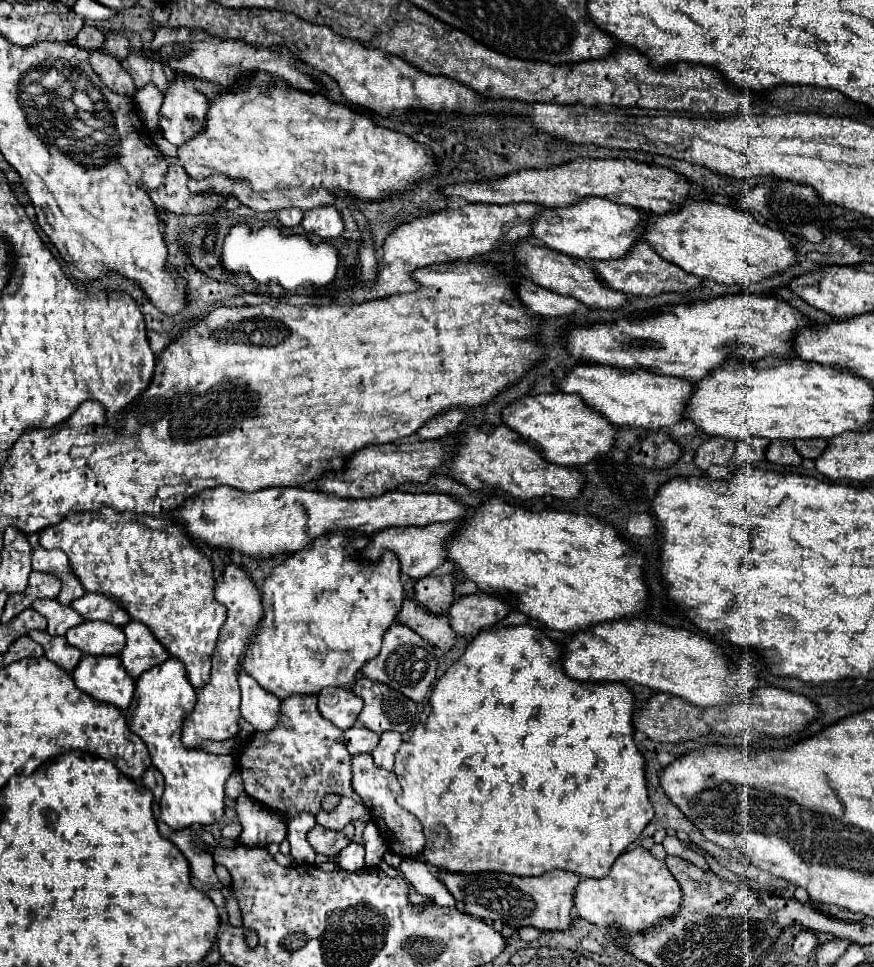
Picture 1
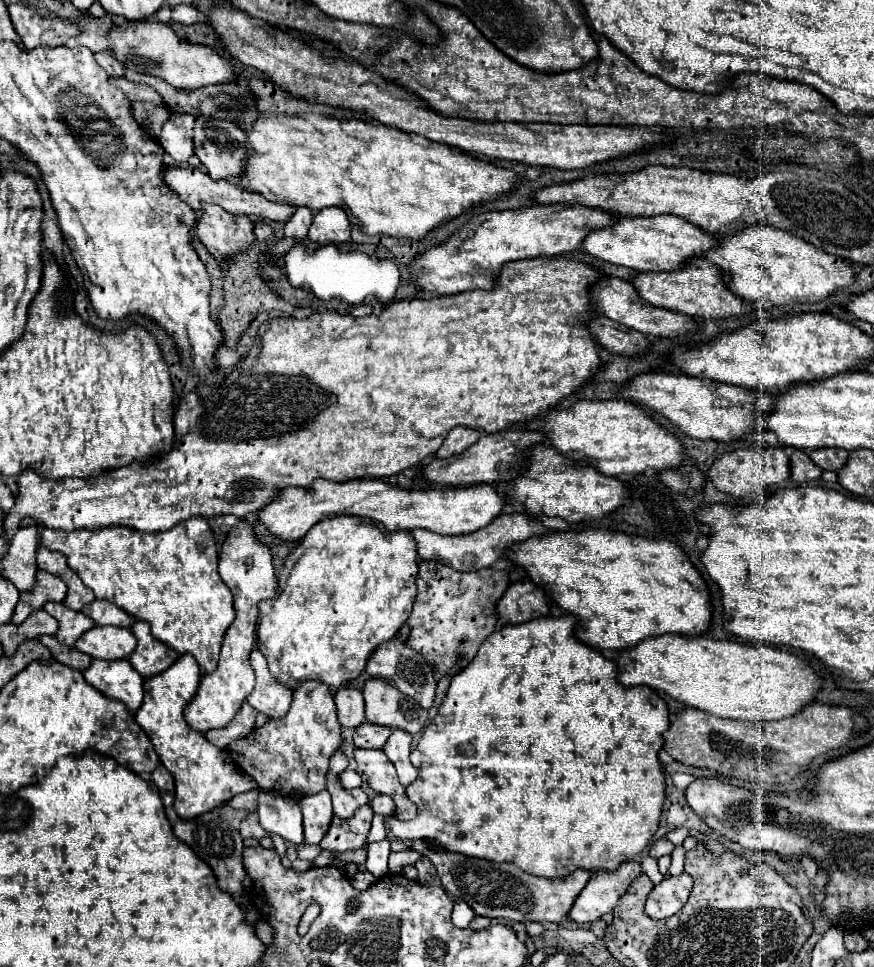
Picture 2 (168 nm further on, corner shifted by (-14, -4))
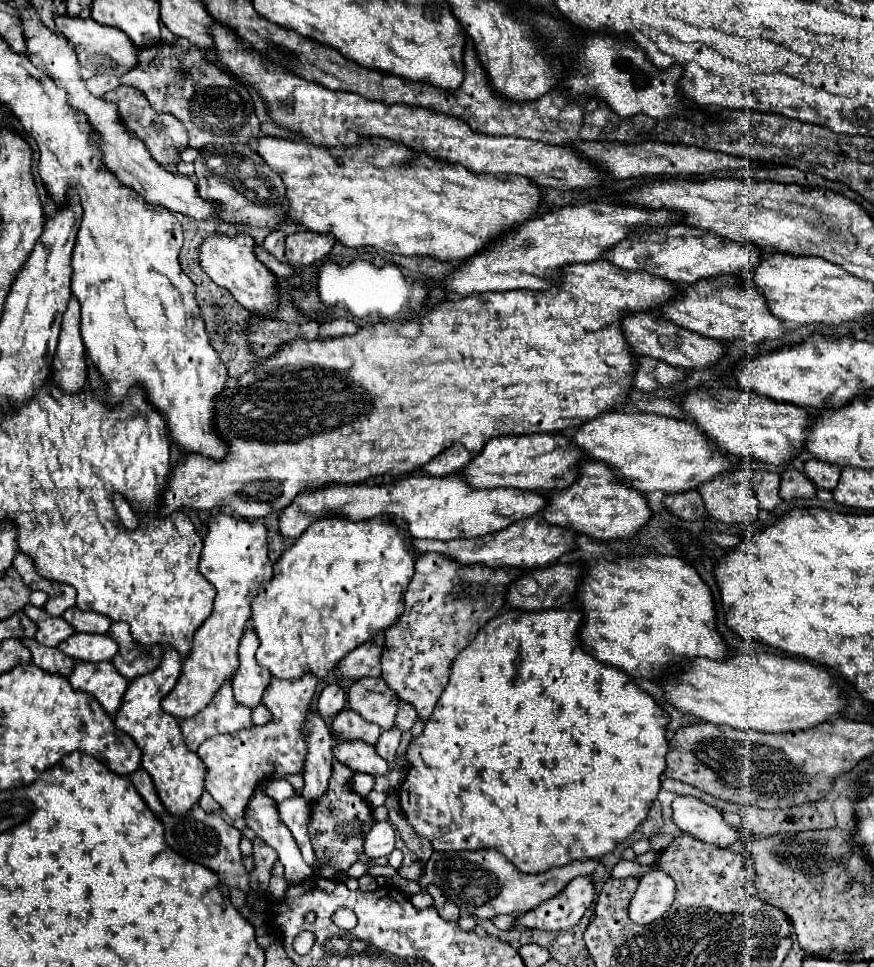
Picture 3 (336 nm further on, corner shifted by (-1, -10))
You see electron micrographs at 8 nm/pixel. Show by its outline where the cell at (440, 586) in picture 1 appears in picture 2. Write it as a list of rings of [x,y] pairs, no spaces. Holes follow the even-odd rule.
[[[420,560],[418,596],[408,618],[410,636],[406,644],[414,652],[422,652],[424,660],[434,668],[436,680],[454,676],[474,658],[478,646],[494,632],[498,624],[496,604],[510,586],[510,572],[484,568],[476,572],[456,572],[446,564]]]

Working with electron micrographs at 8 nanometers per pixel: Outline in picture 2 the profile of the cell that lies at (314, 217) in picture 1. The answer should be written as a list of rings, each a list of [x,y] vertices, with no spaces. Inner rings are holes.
[[[324,208],[314,216],[308,238],[320,246],[350,240],[350,220],[342,208]]]

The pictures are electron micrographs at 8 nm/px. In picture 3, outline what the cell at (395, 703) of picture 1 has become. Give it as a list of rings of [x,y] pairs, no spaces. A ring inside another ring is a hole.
[[[361,678],[349,688],[349,708],[383,730],[395,726],[397,694],[383,678]]]

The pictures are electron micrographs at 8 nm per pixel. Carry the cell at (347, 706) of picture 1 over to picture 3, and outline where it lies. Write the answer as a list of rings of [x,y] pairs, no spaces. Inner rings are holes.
[[[331,684],[331,686],[325,686],[325,688],[323,688],[321,698],[319,698],[319,704],[317,704],[317,710],[319,710],[319,716],[321,716],[321,718],[331,720],[331,718],[335,718],[345,706],[347,706],[345,692],[343,692],[337,684]]]

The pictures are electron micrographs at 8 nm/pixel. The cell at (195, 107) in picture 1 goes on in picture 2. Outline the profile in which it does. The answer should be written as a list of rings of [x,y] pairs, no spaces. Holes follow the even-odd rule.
[[[210,120],[206,128],[196,128],[194,134],[196,142],[196,156],[206,164],[208,176],[212,180],[230,180],[238,178],[240,170],[244,170],[246,164],[246,134],[226,120]]]

